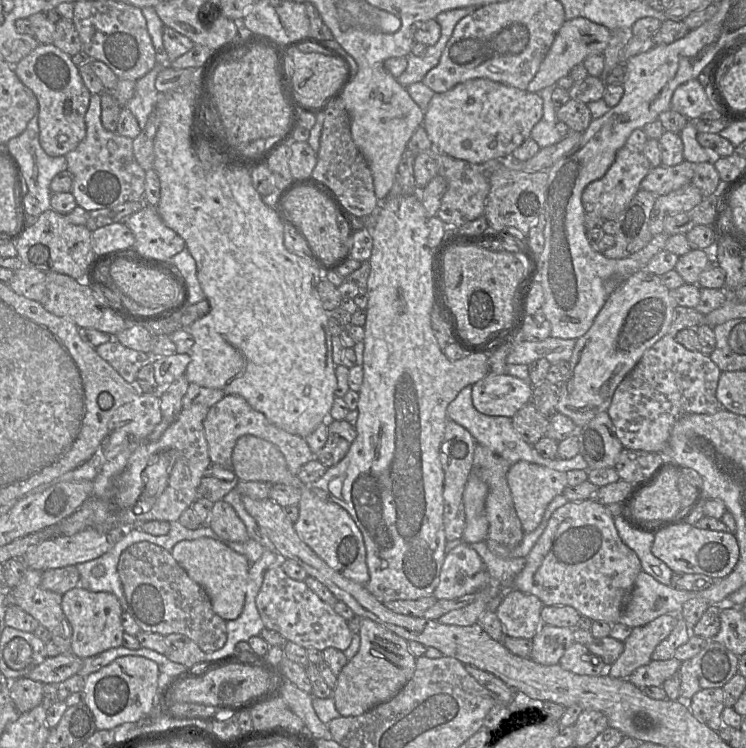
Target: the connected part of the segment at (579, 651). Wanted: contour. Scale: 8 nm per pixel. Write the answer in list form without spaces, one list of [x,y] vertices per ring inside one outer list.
[[[576,642],[566,649],[559,665],[578,675],[599,676],[607,670],[601,657],[592,654],[585,645]]]

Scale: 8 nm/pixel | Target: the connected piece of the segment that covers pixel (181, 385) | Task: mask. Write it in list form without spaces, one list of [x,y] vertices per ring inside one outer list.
[[[183,375],[174,380],[165,390],[159,392],[160,410],[164,421],[157,425],[147,441],[157,441],[165,430],[177,419],[182,410],[182,399],[187,392],[189,382]]]

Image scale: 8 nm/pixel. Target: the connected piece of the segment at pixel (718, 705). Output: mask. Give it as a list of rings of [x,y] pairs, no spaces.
[[[708,688],[698,691],[686,701],[687,705],[700,722],[719,731],[723,726],[721,713],[724,709],[724,691],[722,688]]]

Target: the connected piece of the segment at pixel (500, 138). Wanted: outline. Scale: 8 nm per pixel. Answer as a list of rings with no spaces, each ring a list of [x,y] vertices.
[[[476,78],[457,84],[448,91],[435,93],[424,112],[423,127],[438,152],[472,164],[483,164],[512,155],[515,149],[530,139],[531,130],[542,115],[543,100],[537,92],[520,90],[487,78]]]

